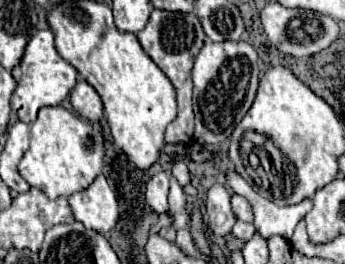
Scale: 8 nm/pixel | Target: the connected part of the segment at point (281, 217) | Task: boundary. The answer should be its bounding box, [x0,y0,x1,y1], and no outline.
[227,170,313,240]

